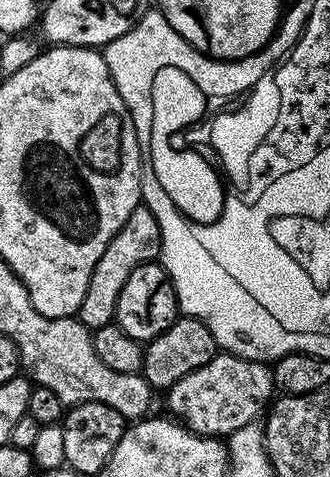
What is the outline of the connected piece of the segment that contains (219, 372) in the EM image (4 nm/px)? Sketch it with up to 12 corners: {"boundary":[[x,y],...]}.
{"boundary":[[218,352],[166,391],[167,413],[231,436],[274,398],[269,363]]}

